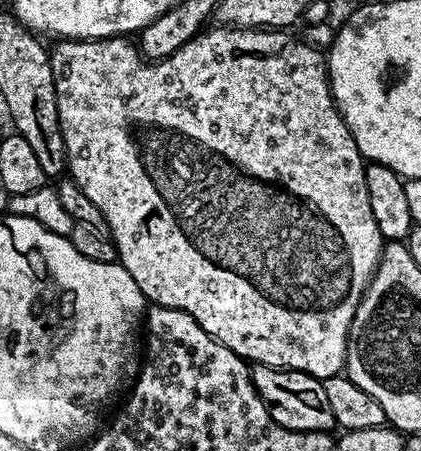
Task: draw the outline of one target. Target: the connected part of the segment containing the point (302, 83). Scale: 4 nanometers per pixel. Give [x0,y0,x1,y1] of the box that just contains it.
[50,26,386,381]

